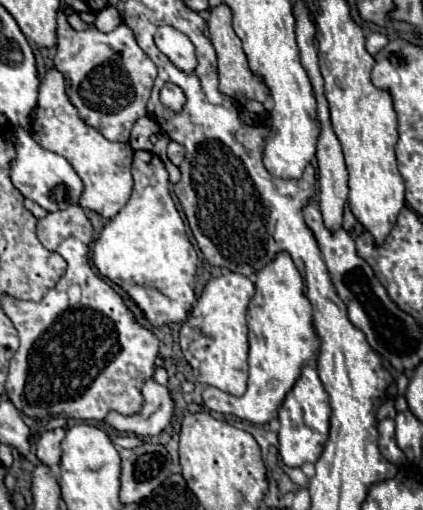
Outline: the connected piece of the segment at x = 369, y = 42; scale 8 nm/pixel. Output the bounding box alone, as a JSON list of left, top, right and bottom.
[366,33,388,55]

